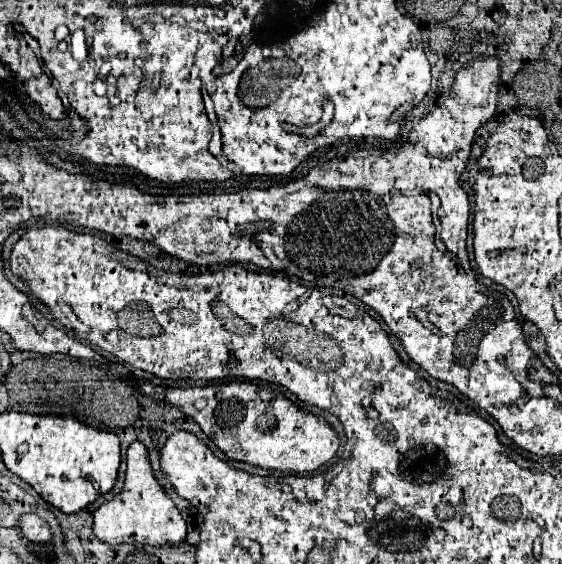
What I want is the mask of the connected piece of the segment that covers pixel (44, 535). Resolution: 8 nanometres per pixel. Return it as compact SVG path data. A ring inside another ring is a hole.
M23 514L17 520L17 528L31 542L49 542L51 540L51 528L37 514Z

